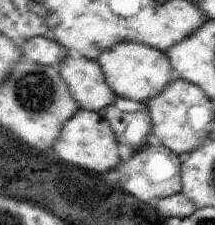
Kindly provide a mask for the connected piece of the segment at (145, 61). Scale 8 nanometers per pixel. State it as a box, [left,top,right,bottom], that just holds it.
[96,43,175,102]

